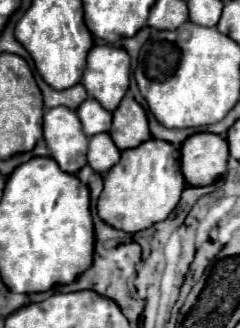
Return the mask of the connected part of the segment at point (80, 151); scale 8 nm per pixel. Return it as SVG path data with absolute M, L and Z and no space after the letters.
M66 106L44 112L44 140L50 156L64 172L76 174L86 166L88 138L82 132L78 114Z

